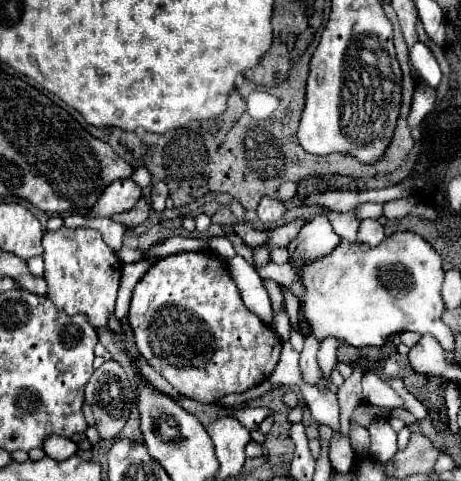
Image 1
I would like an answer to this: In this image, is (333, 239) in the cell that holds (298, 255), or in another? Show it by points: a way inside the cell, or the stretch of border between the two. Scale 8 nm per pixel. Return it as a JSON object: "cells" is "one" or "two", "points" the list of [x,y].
{"cells":"one","points":[[313,241]]}

